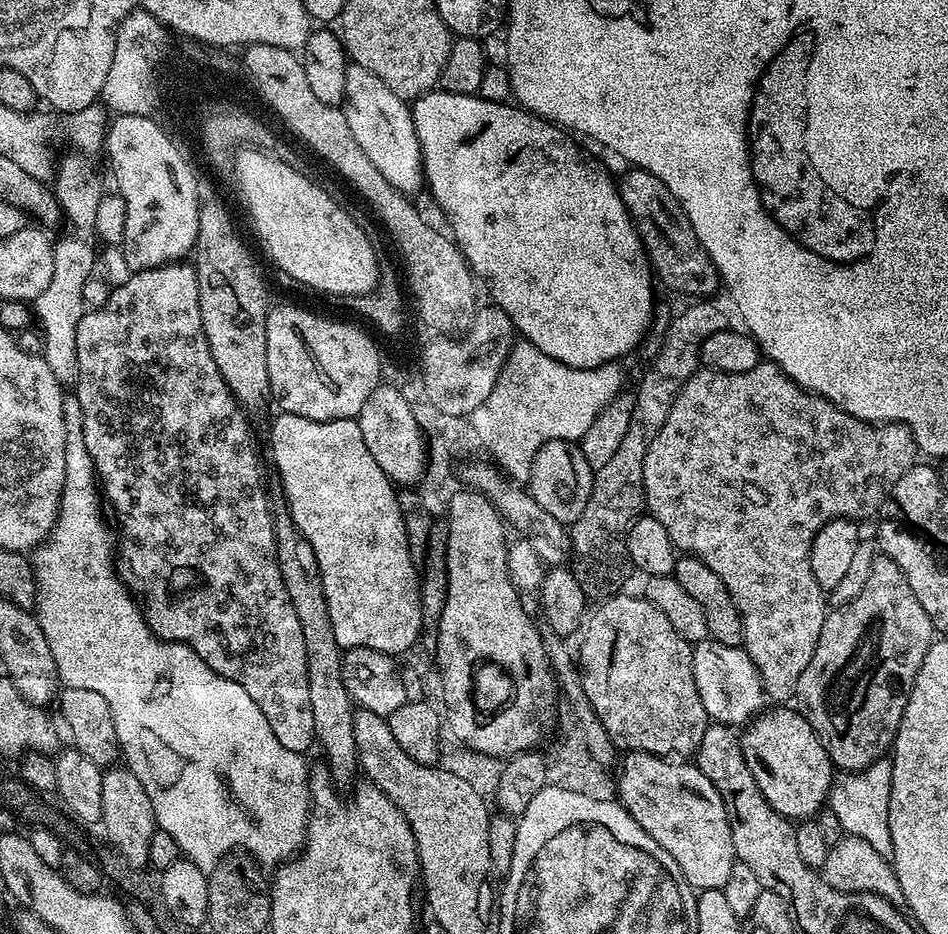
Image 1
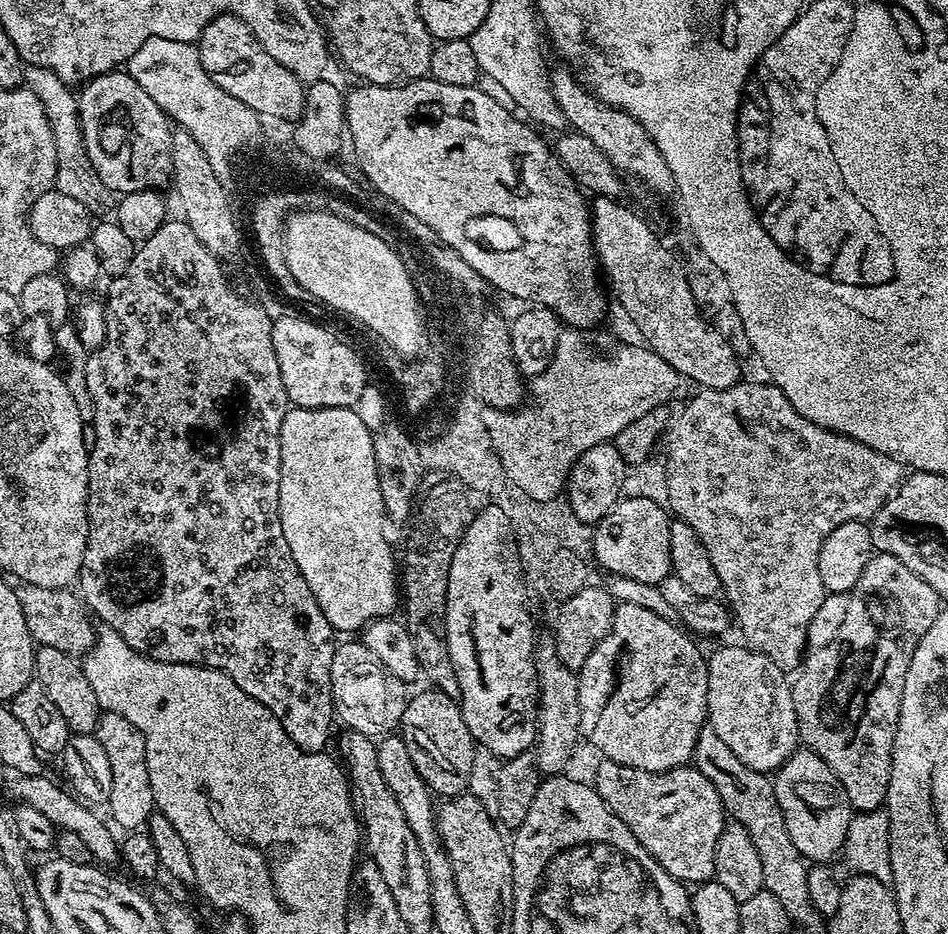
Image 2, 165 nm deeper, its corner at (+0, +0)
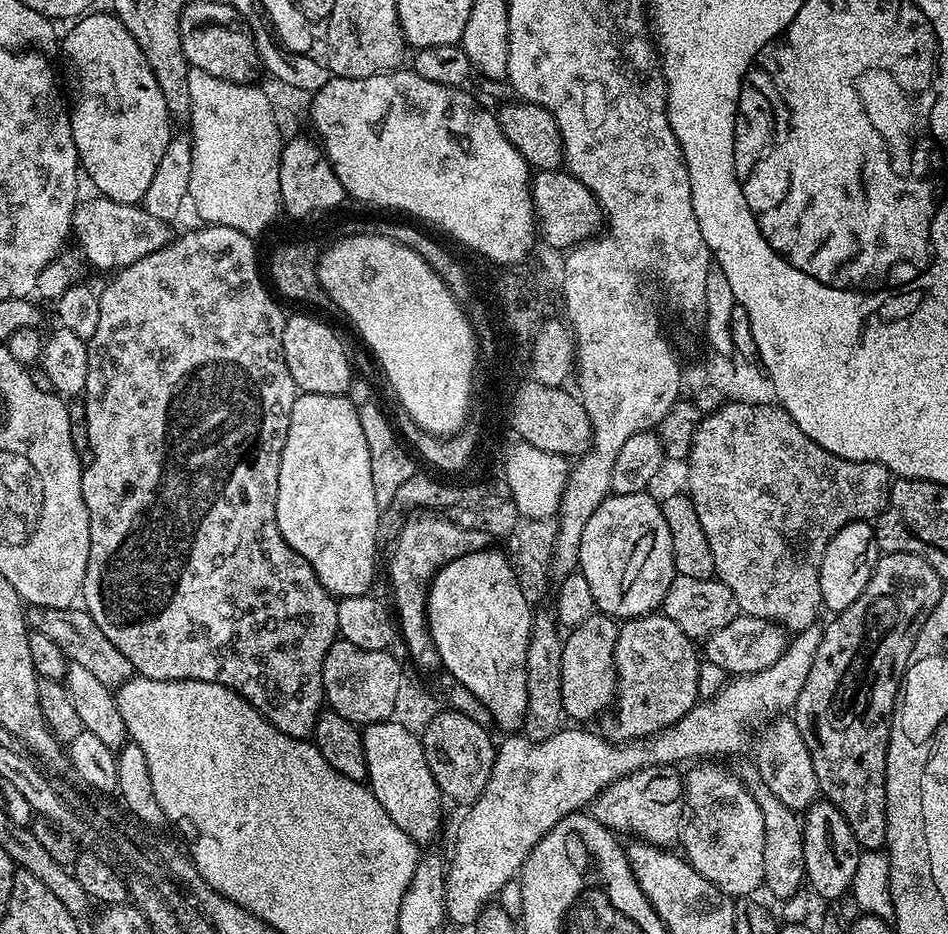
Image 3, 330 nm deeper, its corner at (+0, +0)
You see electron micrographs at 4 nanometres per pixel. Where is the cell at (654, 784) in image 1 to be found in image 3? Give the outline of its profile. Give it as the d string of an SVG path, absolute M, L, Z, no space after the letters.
M661 766L659 768L643 768L641 772L635 772L629 776L623 776L620 780L615 780L614 783L607 788L604 792L600 793L590 805L591 815L596 817L599 824L605 824L608 828L612 829L613 833L621 834L620 832L633 832L633 837L641 840L647 840L650 844L659 844L661 846L672 846L672 843L679 841L682 836L682 813L685 811L685 794L684 794L684 781L681 773L676 773L677 769L672 766Z

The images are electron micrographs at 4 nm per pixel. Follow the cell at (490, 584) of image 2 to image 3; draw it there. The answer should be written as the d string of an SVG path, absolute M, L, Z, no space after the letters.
M491 546L483 552L466 554L438 570L428 590L428 625L443 671L458 678L469 694L482 702L492 716L491 723L500 727L501 733L516 734L523 729L527 714L526 660L534 608L522 594L511 559L495 550Z

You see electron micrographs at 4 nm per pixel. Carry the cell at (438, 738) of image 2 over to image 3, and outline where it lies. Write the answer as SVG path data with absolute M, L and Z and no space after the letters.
M440 710L425 723L422 731L426 762L434 782L438 782L441 793L456 804L467 806L475 802L490 782L490 770L494 770L497 745L492 744L489 729L471 721L466 714Z

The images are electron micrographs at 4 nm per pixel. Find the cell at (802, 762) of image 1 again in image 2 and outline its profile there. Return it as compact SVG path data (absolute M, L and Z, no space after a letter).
M801 746L783 766L776 769L771 781L774 798L778 798L778 806L786 822L786 834L790 834L790 842L798 846L805 861L828 864L835 856L837 859L841 855L854 809L834 770L830 770L830 766L826 766L826 762L822 762L811 748Z

